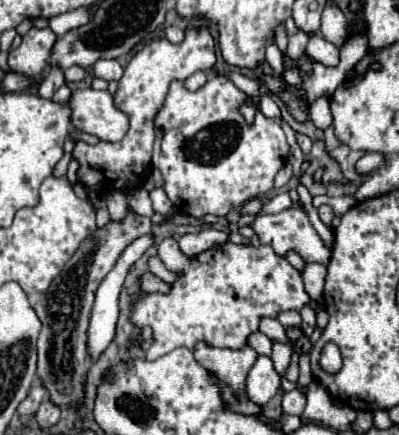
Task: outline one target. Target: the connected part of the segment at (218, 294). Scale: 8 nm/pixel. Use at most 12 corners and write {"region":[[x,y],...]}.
{"region":[[268,244],[158,256],[180,276],[132,300],[146,360],[206,342],[240,350],[260,320],[314,302]]}

